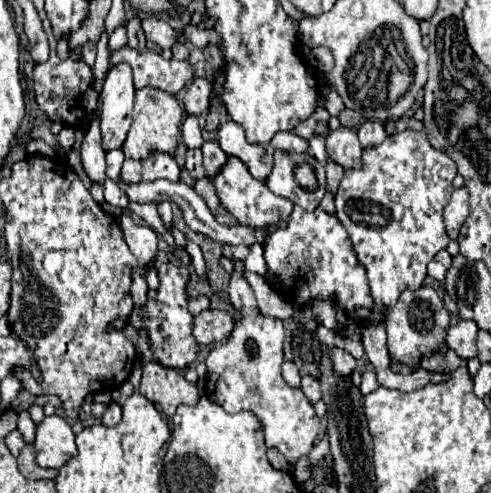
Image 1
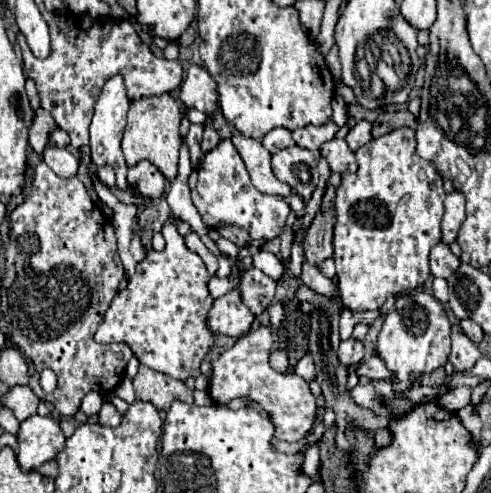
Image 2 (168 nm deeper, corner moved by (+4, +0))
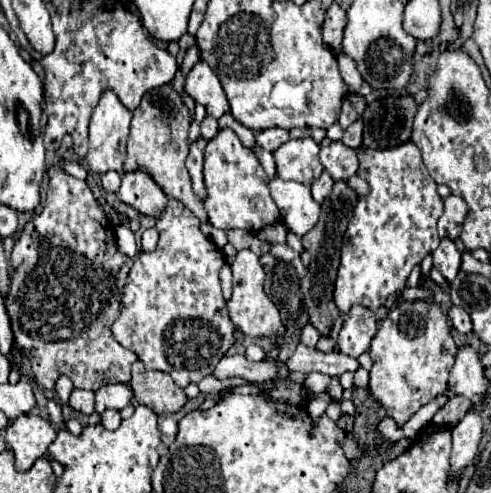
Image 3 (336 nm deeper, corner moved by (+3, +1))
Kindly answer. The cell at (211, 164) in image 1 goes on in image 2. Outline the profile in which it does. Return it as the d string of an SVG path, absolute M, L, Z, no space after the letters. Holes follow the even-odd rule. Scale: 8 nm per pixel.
M205 124L205 132L203 132L203 142L201 142L201 150L203 152L209 152L209 150L213 150L217 144L219 144L219 134L217 134L217 130L213 128L213 126L209 126L209 124Z

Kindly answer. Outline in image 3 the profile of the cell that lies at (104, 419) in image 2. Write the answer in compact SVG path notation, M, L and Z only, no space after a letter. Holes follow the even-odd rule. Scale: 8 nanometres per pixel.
M106 409L102 415L102 425L106 427L106 429L116 429L118 425L120 425L120 413L116 411L116 409Z

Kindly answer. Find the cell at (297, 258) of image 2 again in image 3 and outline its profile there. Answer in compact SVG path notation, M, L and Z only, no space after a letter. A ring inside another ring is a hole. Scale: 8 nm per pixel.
M274 175L268 179L268 189L290 233L304 237L316 225L320 215L320 205L312 199L310 187L298 181L284 181Z

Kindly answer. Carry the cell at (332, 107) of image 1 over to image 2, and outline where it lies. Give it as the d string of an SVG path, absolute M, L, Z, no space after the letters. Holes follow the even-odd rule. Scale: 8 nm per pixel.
M335 94L333 98L333 118L331 118L337 126L343 126L347 120L347 104L343 102L341 94Z

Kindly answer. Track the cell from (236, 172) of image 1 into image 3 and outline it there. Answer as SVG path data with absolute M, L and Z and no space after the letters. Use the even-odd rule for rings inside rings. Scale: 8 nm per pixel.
M220 129L220 133L208 141L204 149L204 185L206 199L204 209L208 213L208 221L222 231L244 229L258 231L266 225L280 221L280 211L270 197L266 173L252 153L252 149L244 147L232 129Z

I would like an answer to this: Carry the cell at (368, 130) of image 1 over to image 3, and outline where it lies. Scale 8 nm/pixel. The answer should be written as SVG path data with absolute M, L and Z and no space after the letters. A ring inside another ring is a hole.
M358 119L354 121L346 131L344 131L344 137L342 137L342 143L348 145L350 149L358 149L362 145L362 131L364 131L364 123Z

